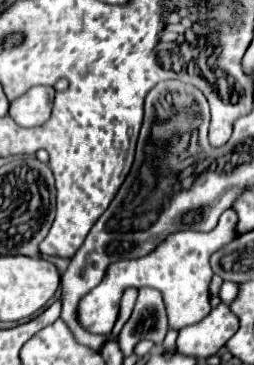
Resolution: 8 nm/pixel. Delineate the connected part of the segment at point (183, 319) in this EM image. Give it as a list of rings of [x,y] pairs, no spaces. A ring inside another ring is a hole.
[[[182,230],[182,232],[172,232],[166,236],[166,240],[162,240],[156,250],[152,250],[150,254],[142,256],[142,258],[134,258],[134,260],[118,260],[114,264],[108,266],[102,282],[90,290],[78,308],[78,320],[82,322],[82,326],[94,334],[110,334],[112,326],[118,318],[118,306],[120,306],[120,298],[124,294],[126,288],[156,288],[162,292],[164,302],[166,302],[166,310],[168,310],[168,320],[170,320],[170,328],[184,328],[190,324],[196,324],[200,320],[204,320],[208,316],[208,312],[212,310],[210,306],[210,280],[214,273],[208,266],[208,258],[214,250],[208,250],[206,244],[206,234],[200,232],[192,232],[192,230]]]

